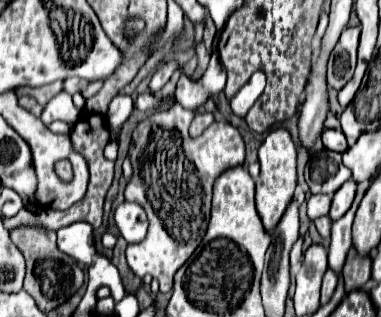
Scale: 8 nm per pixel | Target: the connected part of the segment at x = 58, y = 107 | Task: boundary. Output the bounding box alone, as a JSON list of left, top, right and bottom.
[42,92,80,124]

